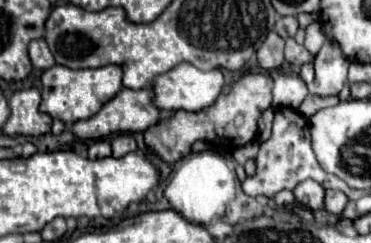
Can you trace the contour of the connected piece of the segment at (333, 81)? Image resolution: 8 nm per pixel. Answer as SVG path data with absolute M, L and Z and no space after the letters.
M326 40L324 46L320 48L320 52L314 58L316 76L314 76L312 84L308 84L310 94L336 96L346 82L348 64L350 62L342 54L340 46L334 40Z

